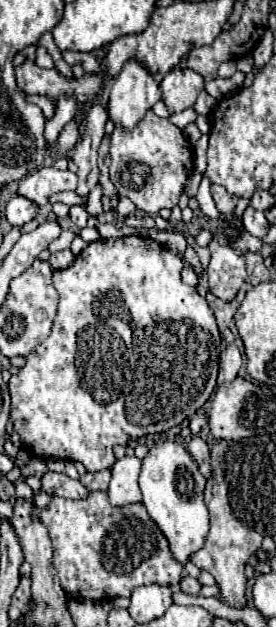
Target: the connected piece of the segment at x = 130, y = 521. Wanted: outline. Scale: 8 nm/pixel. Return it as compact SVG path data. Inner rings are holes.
M98 490L88 492L88 496L82 500L54 496L46 510L34 508L34 514L50 532L54 546L54 568L64 592L72 598L130 598L130 592L138 586L180 584L184 566L174 560L166 536L154 524L154 520L150 520L142 504L116 508L108 502L106 492Z

